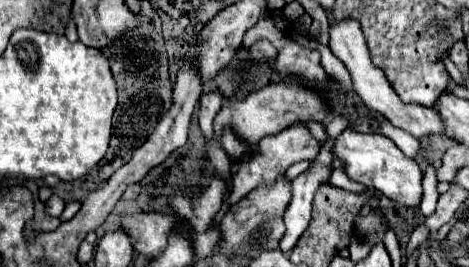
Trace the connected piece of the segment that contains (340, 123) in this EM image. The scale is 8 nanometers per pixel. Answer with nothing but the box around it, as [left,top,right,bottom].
[326,118,352,138]

